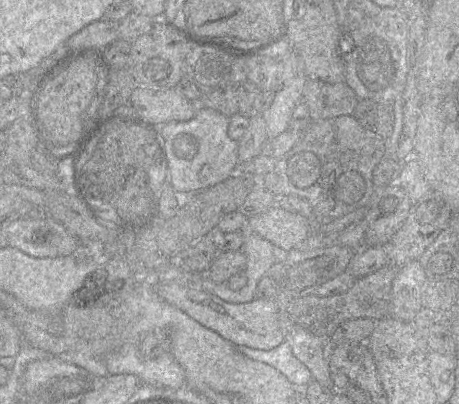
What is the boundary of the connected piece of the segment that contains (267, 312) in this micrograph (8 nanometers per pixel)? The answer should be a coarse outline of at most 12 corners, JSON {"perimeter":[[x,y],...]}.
{"perimeter":[[176,282],[165,302],[235,346],[285,341],[273,299],[232,304]]}

